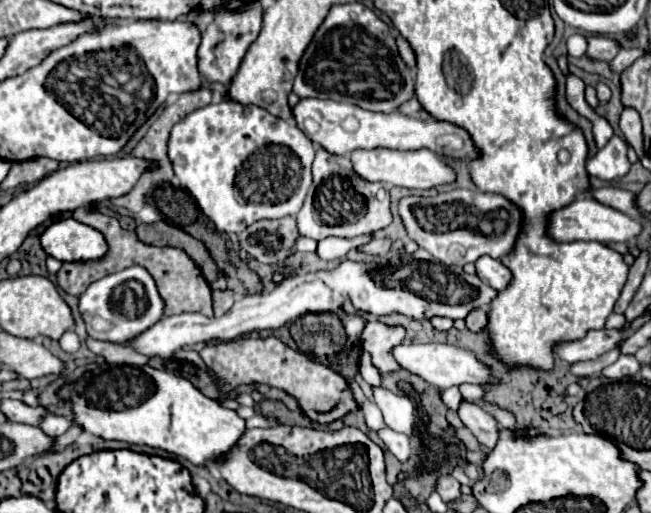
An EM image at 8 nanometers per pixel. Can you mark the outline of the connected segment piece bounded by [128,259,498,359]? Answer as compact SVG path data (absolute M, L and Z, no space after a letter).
M344 259L340 261L340 265L336 265L334 269L320 269L314 273L306 273L306 275L296 275L296 277L288 277L280 283L278 289L274 289L272 293L258 293L258 295L246 295L242 299L238 299L230 311L226 311L222 317L206 317L200 313L180 313L180 315L172 315L172 317L162 317L156 325L152 325L152 329L144 331L140 337L136 337L136 341L130 341L128 345L132 345L136 351L140 351L146 357L158 355L162 359L172 357L172 353L176 349L182 349L186 345L194 345L200 341L232 341L238 339L250 331L258 331L258 329L278 329L290 321L296 321L298 317L306 315L306 313L324 313L324 311L336 311L338 307L342 307L346 301L350 301L356 309L358 315L390 315L390 313L400 313L406 315L410 319L432 319L434 315L438 317L450 317L450 319L466 319L470 311L478 309L478 307L488 307L492 303L492 299L498 295L496 289L492 289L490 285L482 283L478 279L478 275L466 275L466 281L478 289L478 297L470 299L466 303L458 303L458 305L448 305L448 303L436 303L436 301L428 301L408 289L384 289L378 283L372 281L370 277L370 269L374 269L376 263L366 263L366 261L350 261Z

